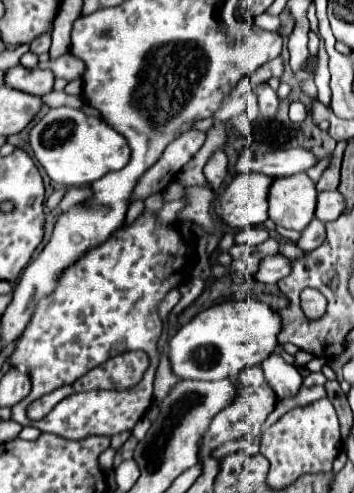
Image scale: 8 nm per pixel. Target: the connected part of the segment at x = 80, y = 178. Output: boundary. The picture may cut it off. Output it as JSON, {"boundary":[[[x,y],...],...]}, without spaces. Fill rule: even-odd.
{"boundary":[[[50,109],[42,119],[34,121],[30,131],[30,147],[54,183],[64,187],[90,185],[110,171],[122,169],[130,161],[128,141],[100,117],[90,117],[80,109]]]}

